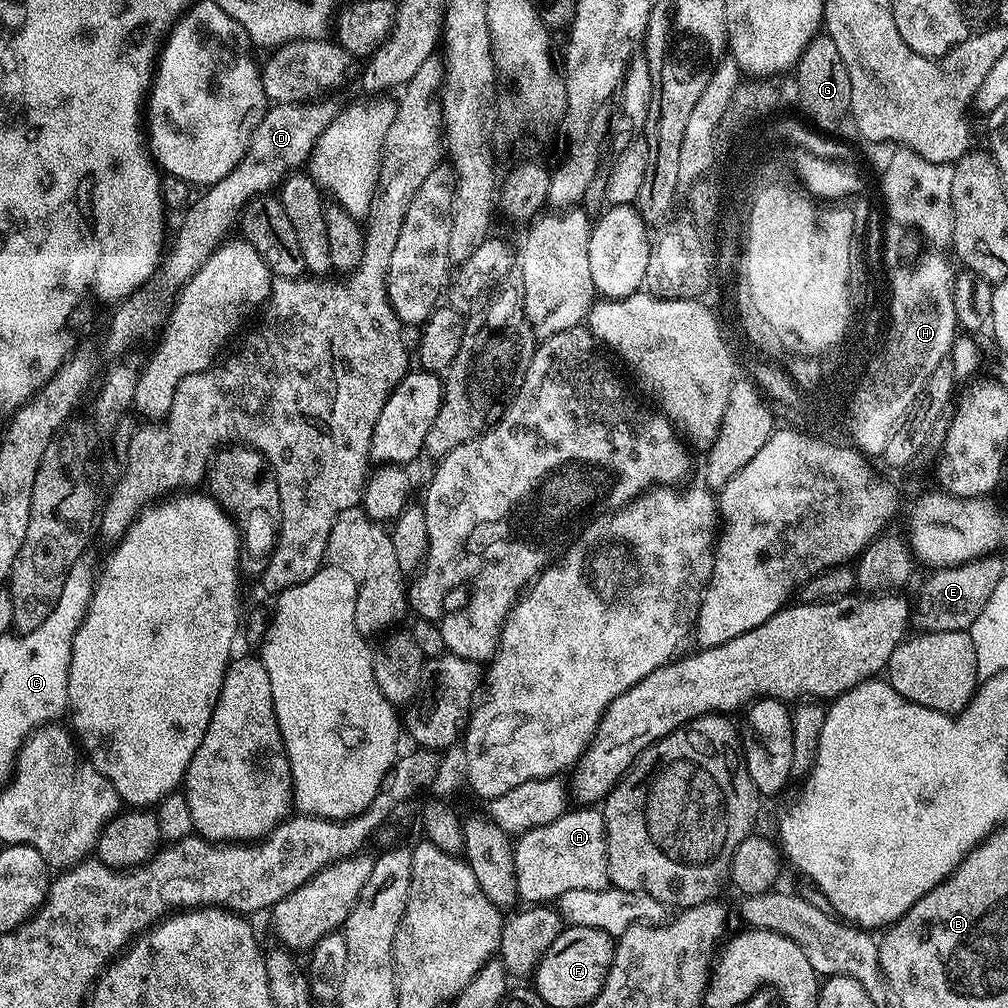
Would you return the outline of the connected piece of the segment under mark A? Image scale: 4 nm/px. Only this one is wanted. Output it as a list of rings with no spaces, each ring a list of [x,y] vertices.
[[[596,806],[580,807],[584,808],[573,807],[563,812],[554,822],[531,828],[515,837],[514,870],[518,878],[518,897],[521,901],[525,900],[525,905],[559,901],[560,896],[566,894],[566,890],[602,890],[609,887],[603,811]]]

